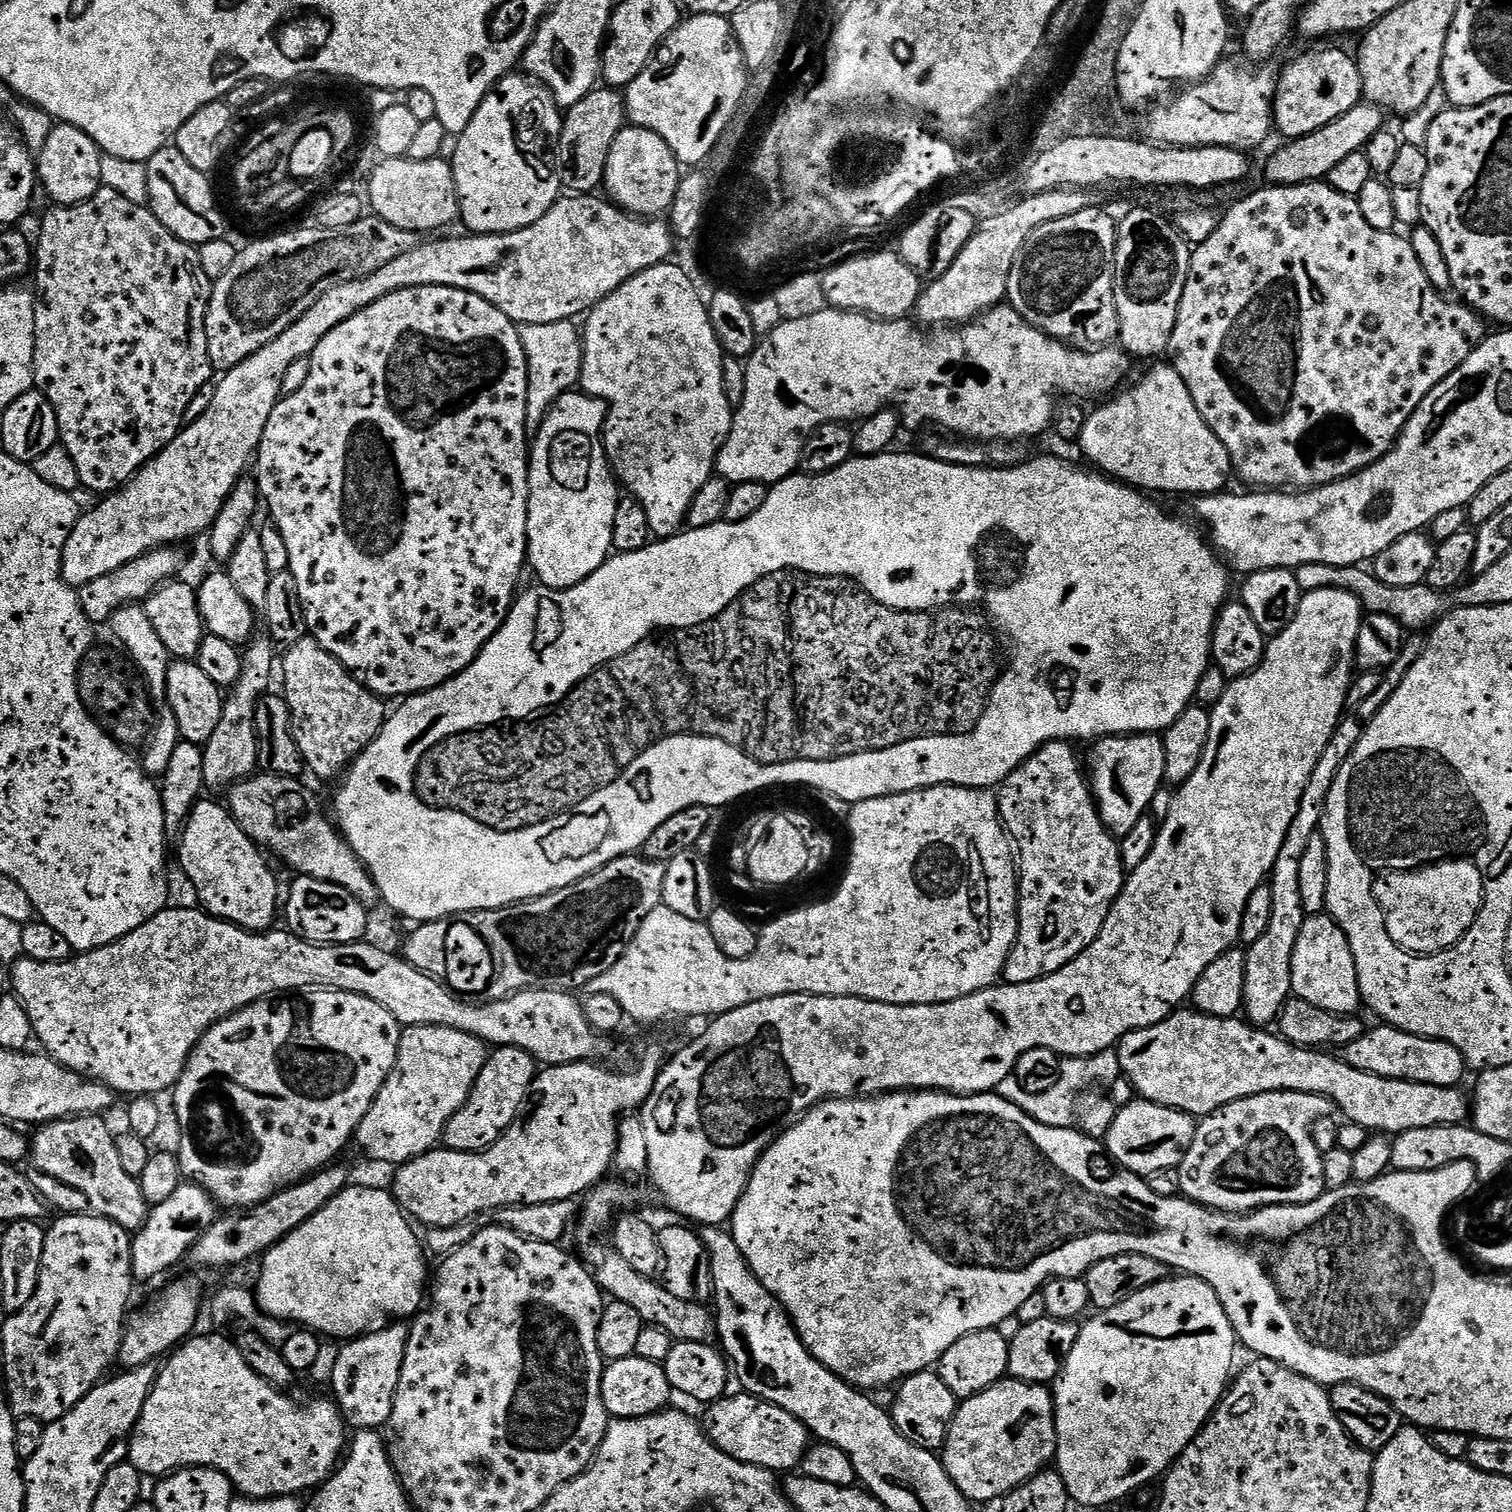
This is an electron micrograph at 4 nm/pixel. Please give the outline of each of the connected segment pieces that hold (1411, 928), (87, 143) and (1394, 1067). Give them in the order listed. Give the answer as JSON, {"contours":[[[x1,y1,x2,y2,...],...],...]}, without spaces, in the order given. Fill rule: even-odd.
{"contours":[[[1468,858,1441,860,1414,872,1382,872,1375,877,1372,889,1397,946,1418,956,1455,949,1484,905,1484,874,1479,863,1472,863,1476,862]],[[57,123,38,154,36,174,39,187,52,199,53,205,81,204,102,187,104,156,90,134,78,130,78,126]],[[1391,1026,1369,1027,1362,1038,1350,1042,1342,1050,1342,1058,1350,1066,1366,1074,1382,1078,1394,1078,1406,1082,1422,1082,1430,1086,1455,1088,1463,1085,1466,1065,1458,1046,1450,1046,1445,1040,1415,1036]]]}

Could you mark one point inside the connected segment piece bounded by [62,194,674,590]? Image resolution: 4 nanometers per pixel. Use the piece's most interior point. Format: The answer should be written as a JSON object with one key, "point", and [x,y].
{"point":[582,249]}

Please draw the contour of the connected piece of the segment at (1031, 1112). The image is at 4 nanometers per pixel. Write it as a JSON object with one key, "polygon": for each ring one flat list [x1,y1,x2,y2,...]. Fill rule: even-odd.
{"polygon":[[1119,1051,1099,1052,1097,1056,1097,1060,1091,1056,1073,1056,1076,1064,1068,1063,1068,1068,1060,1065,1058,1086,1054,1086,1054,1090,1046,1090,1046,1094,1026,1094,1026,1090,1022,1090,1022,1086,1016,1080,1015,1075,1010,1075,1000,1083,999,1095,1009,1100,1011,1104,1019,1106,1030,1118,1034,1118,1046,1126,1051,1128,1073,1127,1078,1120,1078,1106,1076,1108,1076,1104,1081,1099,1081,1096,1076,1093,1076,1088,1080,1088,1080,1084,1084,1084,1084,1080,1088,1080,1088,1068,1092,1068,1092,1087,1094,1090,1099,1089,1103,1084,1111,1086,1116,1079,1122,1076,1116,1071,1116,1066,1120,1063]]}

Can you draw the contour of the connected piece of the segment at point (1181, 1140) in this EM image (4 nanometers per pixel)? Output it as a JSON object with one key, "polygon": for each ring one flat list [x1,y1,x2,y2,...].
{"polygon":[[1132,1099,1117,1111,1106,1137,1106,1151,1119,1167,1152,1178,1155,1172,1179,1169,1194,1142,1197,1121,1186,1112,1149,1100]]}

